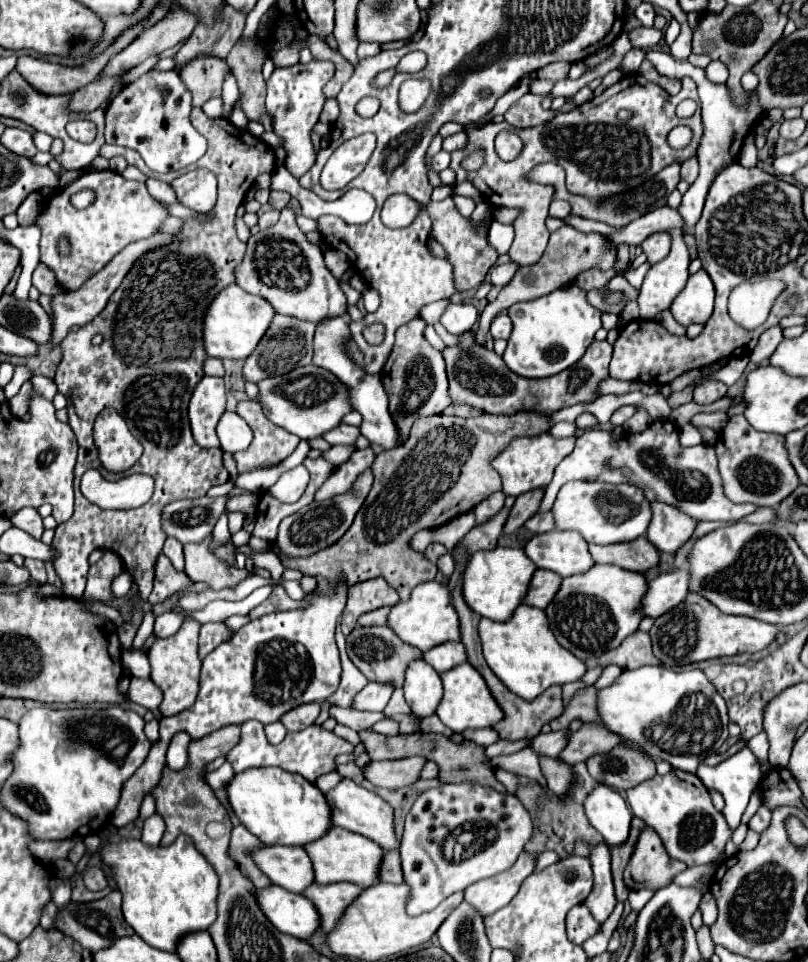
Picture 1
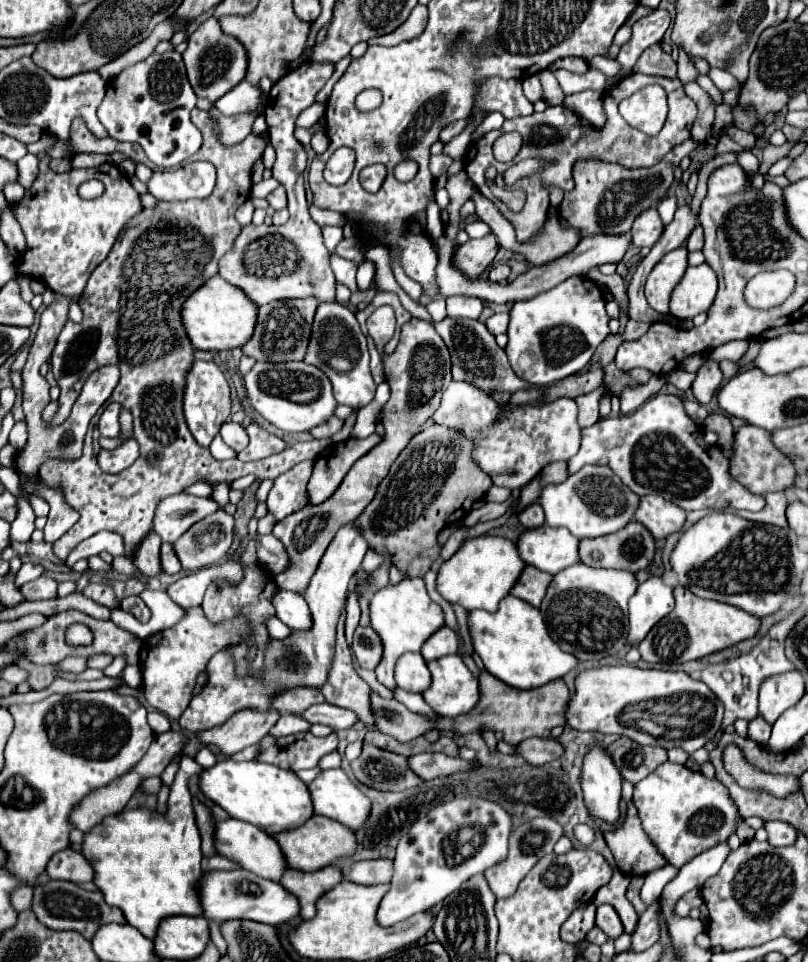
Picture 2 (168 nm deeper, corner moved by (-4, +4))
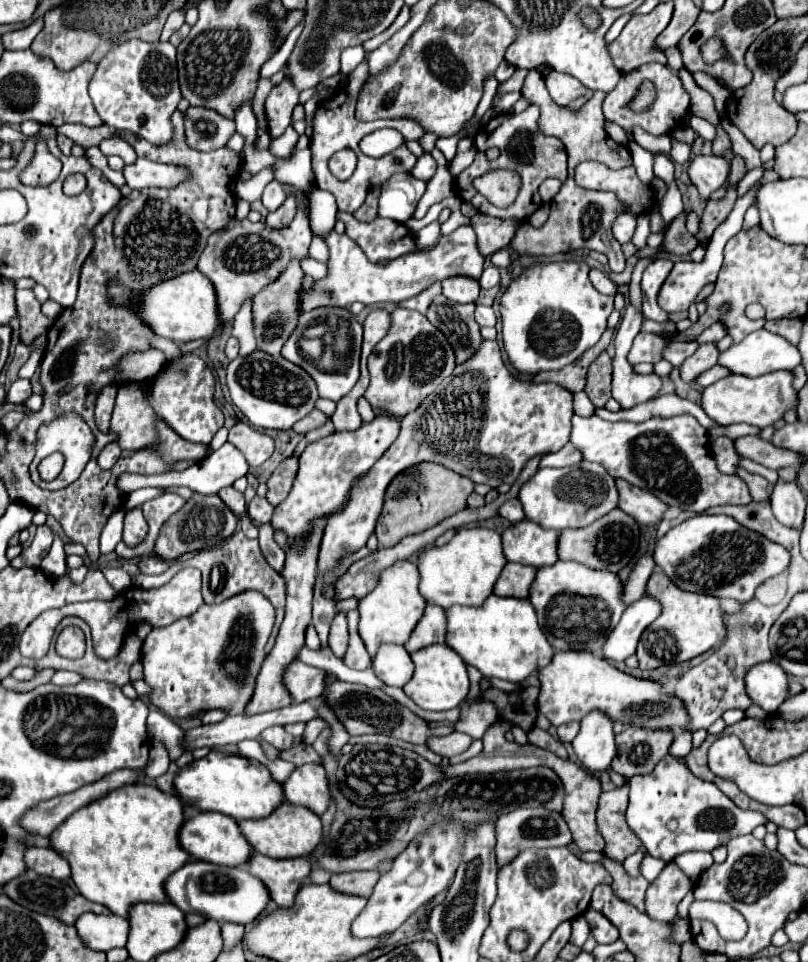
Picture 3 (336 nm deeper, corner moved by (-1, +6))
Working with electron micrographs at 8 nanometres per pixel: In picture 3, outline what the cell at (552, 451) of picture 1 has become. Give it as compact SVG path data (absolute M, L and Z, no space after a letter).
M482 340L478 350L466 362L458 364L450 378L422 400L418 410L402 418L398 438L370 472L352 486L346 506L328 518L320 542L318 570L334 568L346 554L366 544L382 514L386 486L402 470L422 462L434 462L490 488L512 484L530 458L564 448L570 440L572 414L570 390L554 384L516 380L502 360L498 342Z

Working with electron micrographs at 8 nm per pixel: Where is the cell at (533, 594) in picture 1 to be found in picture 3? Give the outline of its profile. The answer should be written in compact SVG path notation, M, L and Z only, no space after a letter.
M506 564L502 574L498 576L498 582L494 584L494 594L498 596L512 596L512 598L526 598L530 584L536 576L534 566L524 564Z

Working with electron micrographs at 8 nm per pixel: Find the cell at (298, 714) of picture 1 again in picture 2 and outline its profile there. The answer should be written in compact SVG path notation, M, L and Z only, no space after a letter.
M293 688L285 694L281 694L279 698L273 700L273 708L277 712L289 712L299 716L301 712L305 712L305 708L313 706L313 704L321 704L325 702L321 690L315 688Z

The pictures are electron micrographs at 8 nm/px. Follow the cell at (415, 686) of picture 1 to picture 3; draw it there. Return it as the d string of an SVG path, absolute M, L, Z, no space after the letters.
M382 644L372 658L372 670L386 686L402 688L412 678L414 664L404 646Z

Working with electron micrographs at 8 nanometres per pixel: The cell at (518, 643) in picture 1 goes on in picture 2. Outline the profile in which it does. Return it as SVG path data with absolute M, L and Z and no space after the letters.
M507 596L493 614L485 610L469 612L469 628L475 652L483 660L485 668L513 688L533 690L545 686L555 678L563 678L581 664L577 658L563 652L549 636L541 612L515 596Z

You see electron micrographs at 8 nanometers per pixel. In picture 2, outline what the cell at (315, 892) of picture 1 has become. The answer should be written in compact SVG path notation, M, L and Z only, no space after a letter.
M289 868L281 878L281 884L299 898L301 902L301 918L311 920L317 914L317 900L343 882L341 868L323 868L321 872L301 872Z

